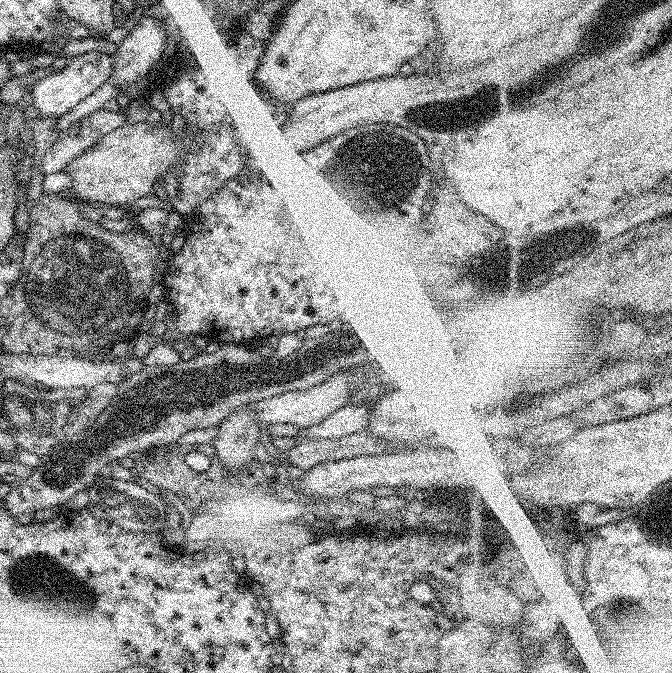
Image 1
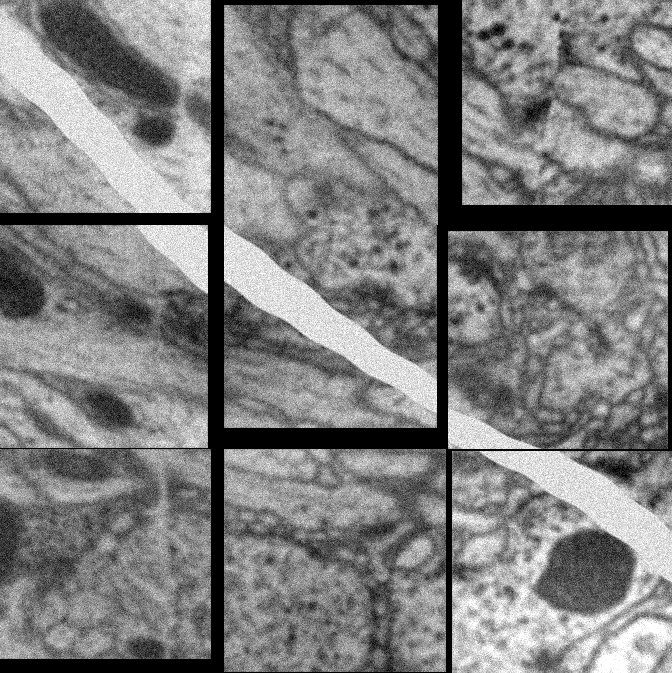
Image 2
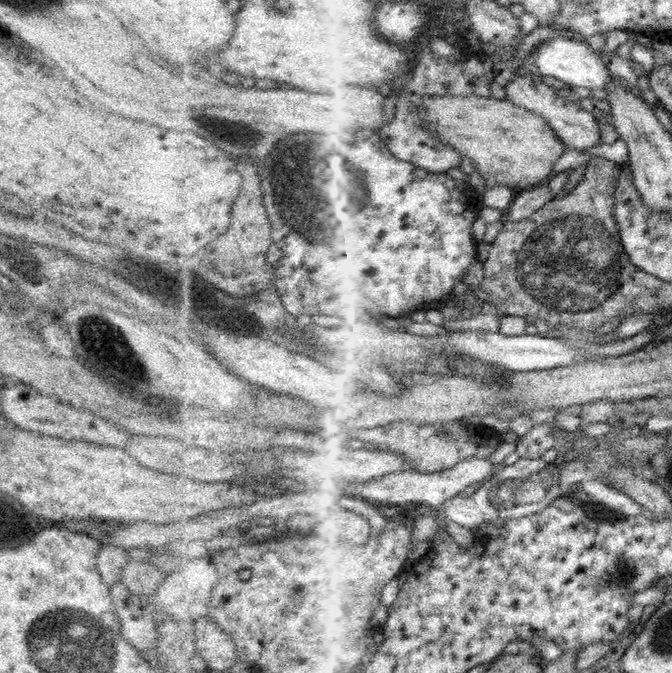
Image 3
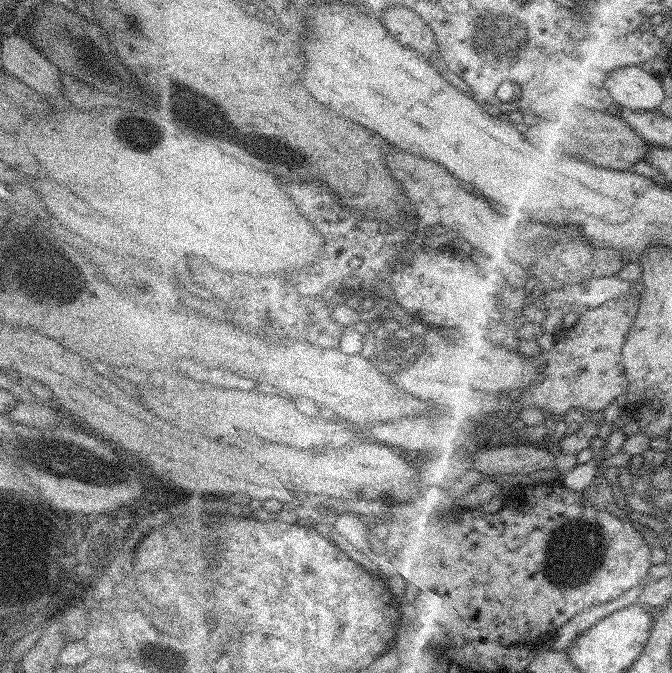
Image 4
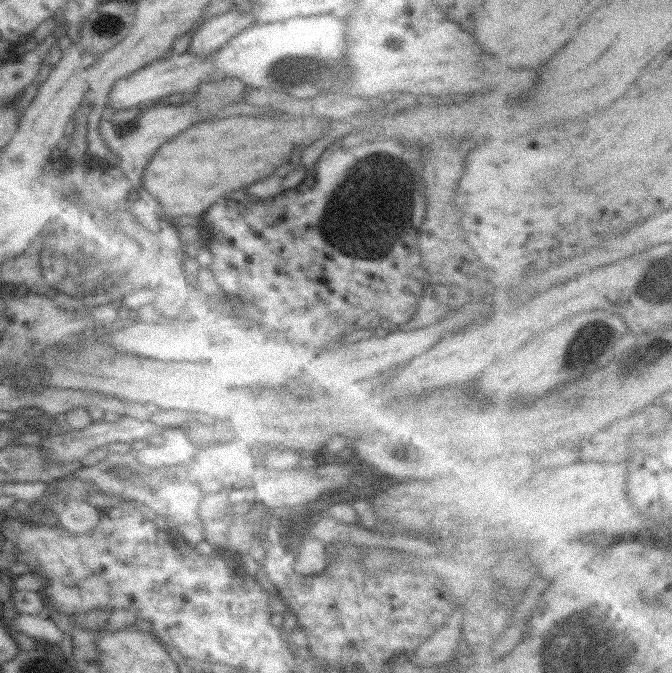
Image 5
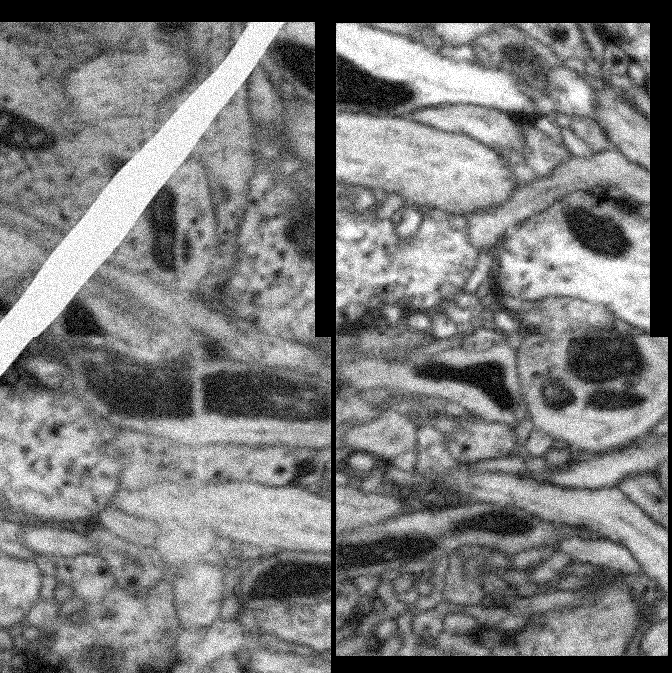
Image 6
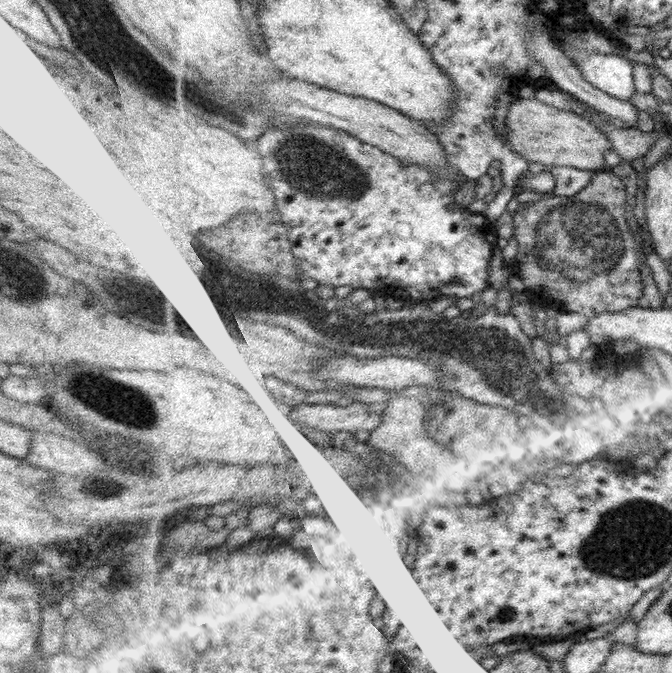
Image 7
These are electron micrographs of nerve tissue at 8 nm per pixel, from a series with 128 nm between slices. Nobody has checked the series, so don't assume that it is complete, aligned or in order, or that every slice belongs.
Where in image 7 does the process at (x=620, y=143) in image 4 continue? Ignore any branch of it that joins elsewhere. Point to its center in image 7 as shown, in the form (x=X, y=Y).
(x=542, y=134)

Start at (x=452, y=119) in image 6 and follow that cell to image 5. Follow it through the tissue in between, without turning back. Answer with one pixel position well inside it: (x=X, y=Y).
(x=136, y=141)

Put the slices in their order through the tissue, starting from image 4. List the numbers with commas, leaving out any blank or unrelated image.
4, 2, 7, 1, 3, 5, 6

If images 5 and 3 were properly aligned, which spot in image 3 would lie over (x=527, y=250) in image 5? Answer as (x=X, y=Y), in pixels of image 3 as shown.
(x=159, y=236)

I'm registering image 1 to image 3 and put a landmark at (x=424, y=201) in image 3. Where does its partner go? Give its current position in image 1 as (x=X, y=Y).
(x=232, y=219)

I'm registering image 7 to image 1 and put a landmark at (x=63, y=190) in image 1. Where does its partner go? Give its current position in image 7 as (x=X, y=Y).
(x=589, y=158)

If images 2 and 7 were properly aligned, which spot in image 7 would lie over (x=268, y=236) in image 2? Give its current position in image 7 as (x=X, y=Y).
(x=265, y=234)

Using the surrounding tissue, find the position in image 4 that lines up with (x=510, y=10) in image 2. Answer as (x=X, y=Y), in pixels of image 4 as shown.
(x=471, y=14)

